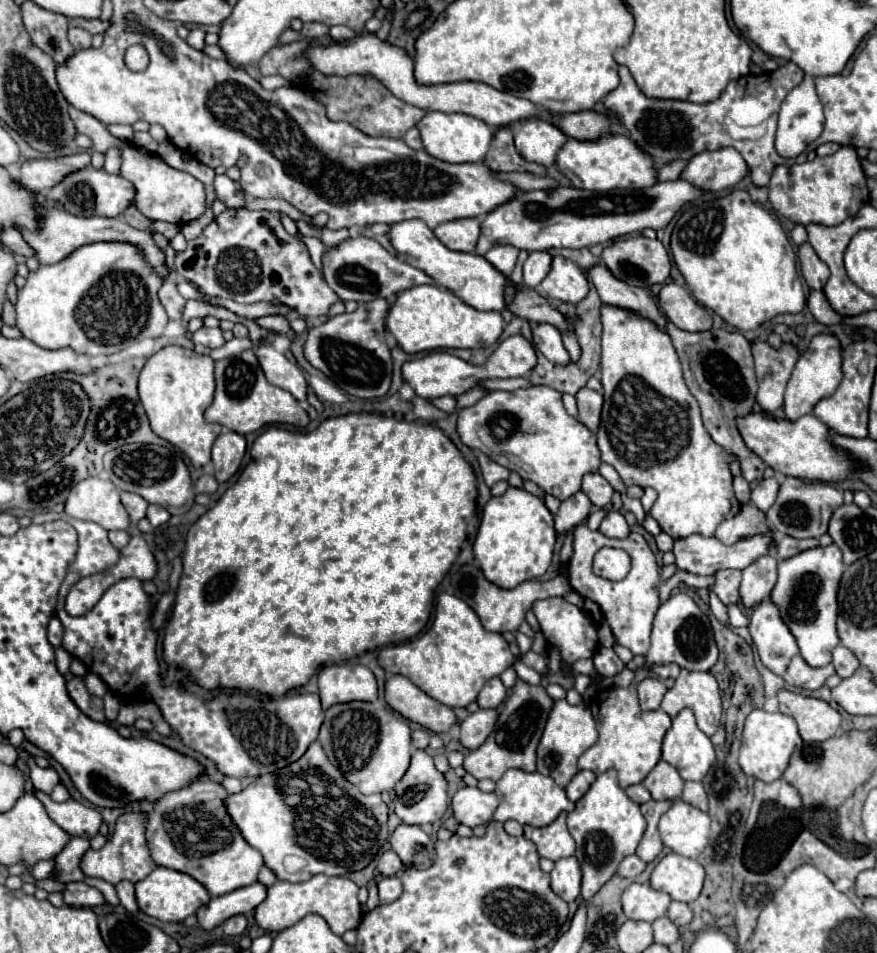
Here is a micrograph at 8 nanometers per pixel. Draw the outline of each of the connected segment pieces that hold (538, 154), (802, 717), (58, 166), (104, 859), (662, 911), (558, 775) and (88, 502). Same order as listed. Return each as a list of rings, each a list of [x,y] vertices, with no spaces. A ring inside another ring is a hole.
[[[539,118],[521,122],[521,126],[515,132],[517,152],[525,160],[537,162],[545,168],[555,164],[557,152],[565,142],[567,142],[567,136],[559,128]]]
[[[787,690],[779,692],[779,710],[797,722],[799,734],[805,742],[825,742],[833,738],[841,726],[841,714],[827,702]]]
[[[81,152],[81,154],[73,154],[73,156],[61,156],[61,158],[53,158],[53,160],[35,158],[35,160],[27,160],[21,164],[19,176],[15,178],[15,182],[21,184],[31,194],[39,194],[39,192],[53,188],[67,174],[81,170],[89,164],[91,164],[89,152]]]
[[[125,812],[117,818],[115,822],[115,830],[111,834],[111,838],[107,840],[107,844],[99,850],[89,848],[83,858],[81,858],[81,870],[85,876],[93,876],[93,878],[101,878],[109,884],[119,884],[121,880],[129,880],[129,882],[139,882],[143,880],[149,872],[153,872],[157,868],[157,864],[151,858],[147,840],[145,840],[145,824],[147,824],[147,812]]]
[[[645,882],[645,884],[631,884],[623,892],[621,902],[623,902],[623,912],[627,918],[655,922],[657,918],[667,914],[671,896],[661,890],[653,890],[649,882]]]
[[[557,700],[549,714],[543,738],[537,748],[537,772],[551,776],[561,788],[569,784],[569,780],[577,774],[577,758],[597,742],[599,734],[595,728],[595,720],[591,710],[585,704],[571,706],[567,700]]]
[[[85,478],[73,486],[65,502],[65,514],[97,522],[105,530],[127,530],[129,526],[129,514],[121,506],[117,486],[101,478]]]

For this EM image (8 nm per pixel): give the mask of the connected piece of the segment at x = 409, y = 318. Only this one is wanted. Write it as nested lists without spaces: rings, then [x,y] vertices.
[[[413,286],[403,290],[389,308],[387,328],[395,336],[397,344],[409,354],[439,348],[487,348],[501,336],[503,318],[495,310],[475,310],[445,288]]]

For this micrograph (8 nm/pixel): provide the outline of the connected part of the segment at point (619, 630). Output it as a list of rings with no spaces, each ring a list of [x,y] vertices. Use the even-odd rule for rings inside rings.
[[[579,524],[573,530],[573,536],[575,536],[575,546],[573,546],[575,552],[569,560],[569,584],[571,584],[571,588],[577,594],[581,594],[583,598],[589,598],[589,600],[599,604],[603,618],[611,626],[611,632],[613,632],[617,644],[629,648],[633,652],[633,656],[637,656],[637,654],[645,656],[649,650],[649,634],[651,634],[653,618],[655,618],[655,612],[659,608],[659,586],[663,582],[659,576],[659,566],[657,566],[655,554],[649,550],[645,538],[637,532],[631,532],[623,540],[615,540],[615,538],[603,536],[601,532],[589,530],[585,524]],[[603,546],[621,548],[631,556],[631,570],[629,570],[625,580],[611,582],[611,580],[605,580],[605,578],[593,574],[593,570],[591,570],[593,556]]]

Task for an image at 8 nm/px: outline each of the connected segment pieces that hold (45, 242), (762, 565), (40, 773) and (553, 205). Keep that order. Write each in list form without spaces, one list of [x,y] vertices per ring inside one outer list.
[[[41,204],[41,220],[39,220],[39,228],[35,232],[27,230],[27,228],[19,228],[17,230],[23,234],[25,242],[29,242],[29,246],[33,246],[35,256],[41,264],[55,264],[63,258],[67,258],[73,250],[77,250],[83,244],[91,244],[91,242],[99,242],[99,240],[119,240],[119,242],[133,242],[137,244],[143,254],[145,260],[165,278],[167,276],[167,266],[165,266],[165,254],[161,254],[161,250],[153,244],[151,234],[149,232],[141,232],[131,228],[127,222],[123,222],[121,218],[101,218],[101,216],[91,216],[91,218],[81,218],[81,216],[73,216],[69,212],[65,212],[63,208],[57,206],[49,206],[49,204]]]
[[[765,554],[751,562],[743,570],[743,580],[739,586],[739,598],[745,608],[757,606],[759,602],[767,600],[773,586],[777,582],[777,558]]]
[[[19,750],[19,758],[29,764],[29,778],[33,780],[33,786],[35,786],[37,790],[45,792],[45,794],[51,794],[53,788],[59,784],[57,772],[55,772],[53,768],[39,768],[39,766],[35,764],[35,760],[33,760],[27,752],[23,752],[23,750]]]
[[[687,180],[659,182],[651,188],[625,188],[611,192],[589,192],[573,186],[559,186],[555,190],[521,192],[511,202],[501,204],[481,220],[481,236],[475,254],[483,256],[489,246],[511,244],[519,250],[551,250],[551,248],[587,248],[607,240],[641,232],[645,228],[661,230],[677,214],[677,210],[705,190]]]

